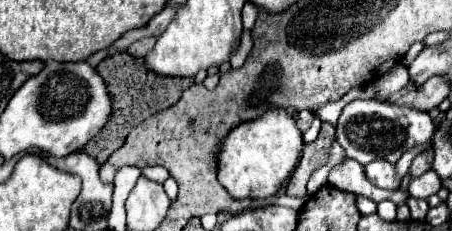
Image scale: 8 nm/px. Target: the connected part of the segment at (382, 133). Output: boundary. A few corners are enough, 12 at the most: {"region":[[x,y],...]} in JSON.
{"region":[[353,100],[337,142],[363,166],[431,140],[429,112]]}

